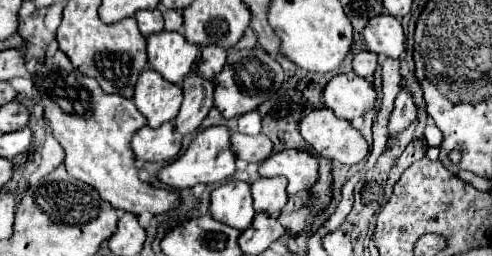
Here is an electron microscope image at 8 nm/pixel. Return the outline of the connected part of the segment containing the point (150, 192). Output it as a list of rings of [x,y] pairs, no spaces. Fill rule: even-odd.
[[[59,50],[41,66],[35,84],[41,92],[41,104],[51,122],[53,134],[65,150],[67,172],[73,178],[99,190],[99,196],[115,210],[131,212],[135,216],[141,212],[151,212],[153,216],[167,214],[181,204],[181,196],[177,192],[155,188],[149,182],[139,180],[135,154],[129,142],[133,134],[147,124],[147,118],[137,110],[133,100],[121,98],[119,94],[105,94],[95,78],[77,74],[77,70],[73,70],[71,62]]]

